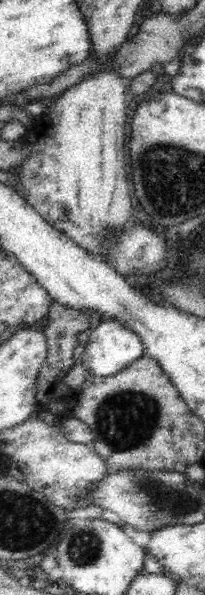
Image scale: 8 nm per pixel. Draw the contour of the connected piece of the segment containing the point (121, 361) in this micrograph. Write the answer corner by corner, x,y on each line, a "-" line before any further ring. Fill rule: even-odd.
102,319
97,327
93,327
80,363
86,368
88,376
110,377
143,355
143,345
136,333
113,319

